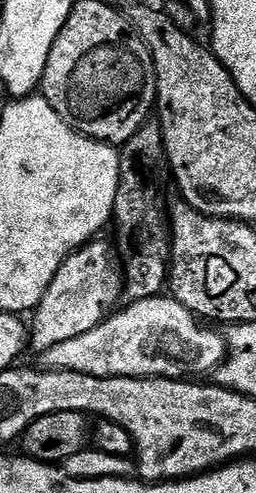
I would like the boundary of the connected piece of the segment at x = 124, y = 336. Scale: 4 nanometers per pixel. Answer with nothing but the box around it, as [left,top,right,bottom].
[40,296,227,380]

